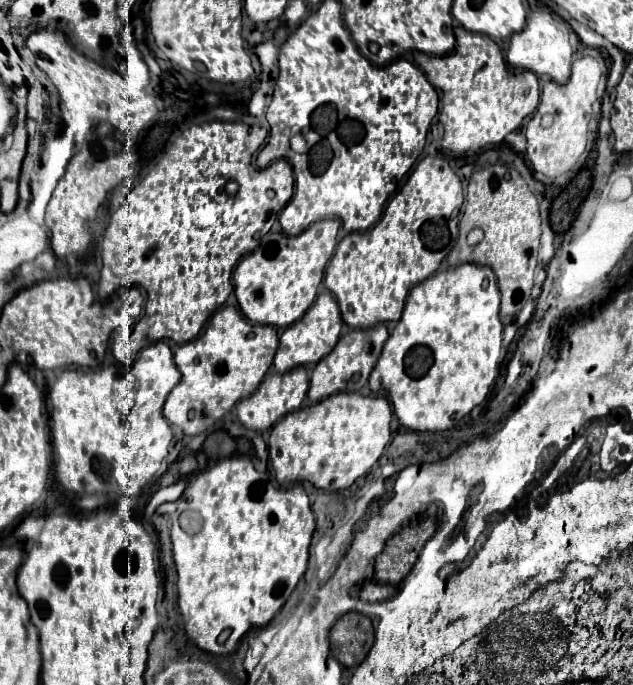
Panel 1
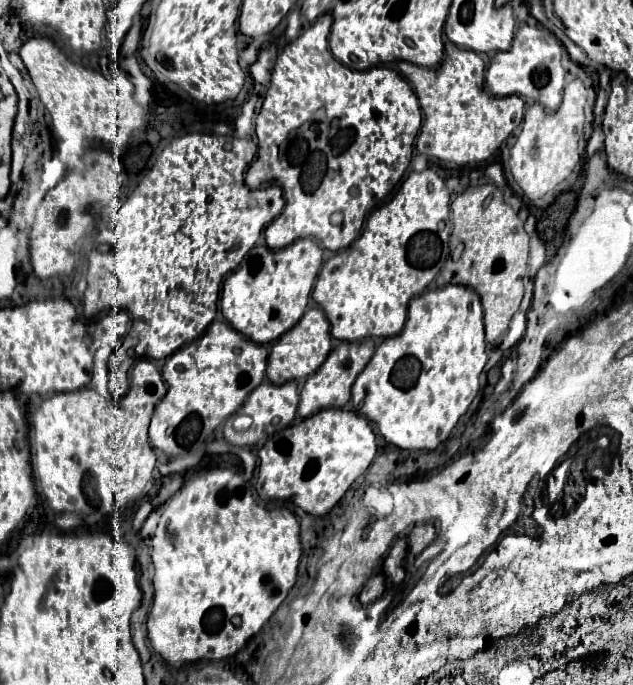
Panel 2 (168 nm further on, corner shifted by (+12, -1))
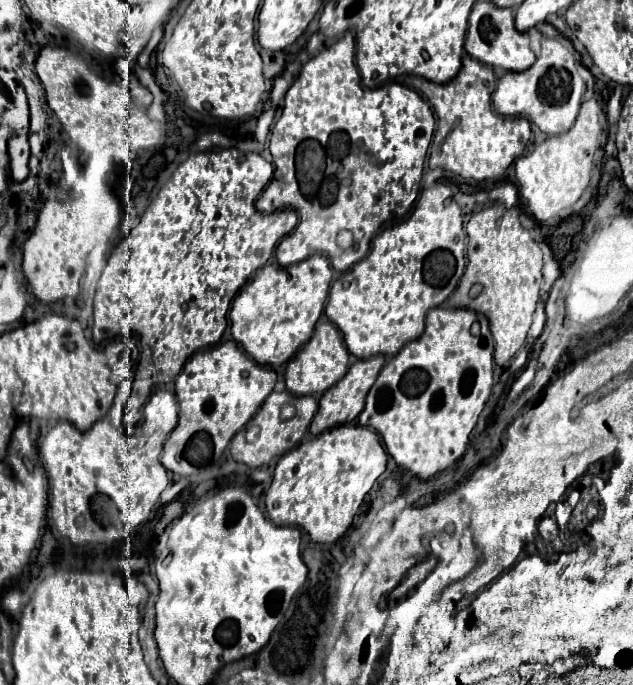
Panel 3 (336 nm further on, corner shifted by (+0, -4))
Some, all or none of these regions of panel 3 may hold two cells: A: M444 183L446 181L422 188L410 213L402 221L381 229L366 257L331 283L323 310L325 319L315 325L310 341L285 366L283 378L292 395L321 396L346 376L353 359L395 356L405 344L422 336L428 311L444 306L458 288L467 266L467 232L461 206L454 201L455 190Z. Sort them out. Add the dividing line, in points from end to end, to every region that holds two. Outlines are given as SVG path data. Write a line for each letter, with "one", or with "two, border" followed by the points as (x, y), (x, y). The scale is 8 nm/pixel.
A: two, border (324, 319), (341, 334), (344, 345), (353, 358)

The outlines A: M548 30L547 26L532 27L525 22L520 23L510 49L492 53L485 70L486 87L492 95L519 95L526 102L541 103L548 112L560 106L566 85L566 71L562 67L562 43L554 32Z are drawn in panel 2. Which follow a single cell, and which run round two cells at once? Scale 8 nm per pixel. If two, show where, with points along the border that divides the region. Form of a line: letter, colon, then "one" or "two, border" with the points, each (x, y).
A: one

